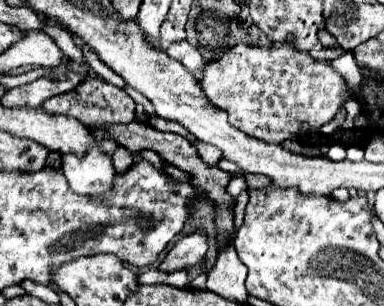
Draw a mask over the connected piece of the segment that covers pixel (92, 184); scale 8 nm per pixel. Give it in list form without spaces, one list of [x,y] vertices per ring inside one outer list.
[[[99,149],[87,151],[83,159],[77,155],[65,155],[61,171],[71,191],[89,197],[99,197],[111,191],[111,183],[115,179],[115,167],[109,155],[103,155]]]

